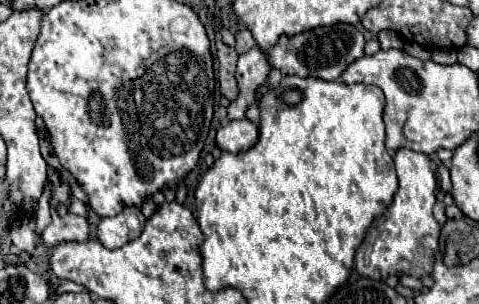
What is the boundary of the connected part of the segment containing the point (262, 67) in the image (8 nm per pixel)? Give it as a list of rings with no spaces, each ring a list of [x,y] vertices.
[[[257,45],[251,47],[247,53],[239,55],[237,63],[237,83],[239,83],[239,97],[229,105],[229,119],[243,119],[249,105],[257,101],[257,87],[261,87],[267,81],[267,75],[271,71],[267,53],[261,51]]]

